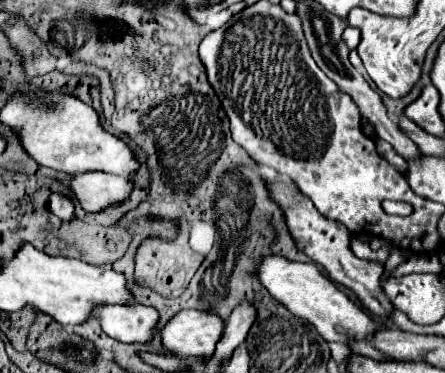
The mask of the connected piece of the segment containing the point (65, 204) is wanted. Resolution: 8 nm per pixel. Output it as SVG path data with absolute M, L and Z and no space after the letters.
M52 193L50 195L50 209L64 221L70 221L74 215L74 201L66 193Z

